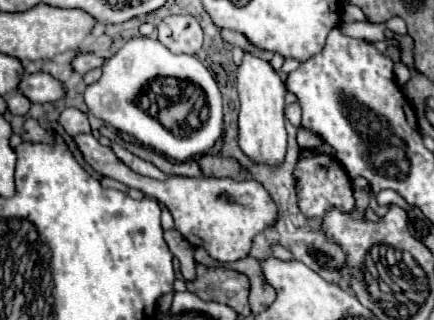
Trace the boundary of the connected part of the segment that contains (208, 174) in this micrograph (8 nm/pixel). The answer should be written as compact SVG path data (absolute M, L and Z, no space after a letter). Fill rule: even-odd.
M201 156L197 160L201 166L201 172L205 178L233 178L233 180L245 180L249 174L247 170L241 170L241 166L223 156Z

